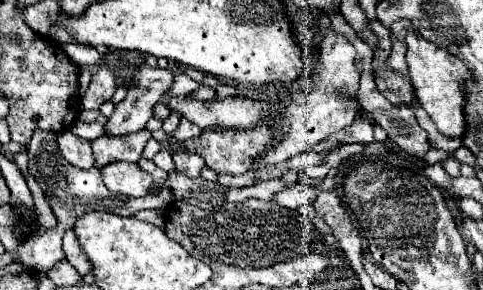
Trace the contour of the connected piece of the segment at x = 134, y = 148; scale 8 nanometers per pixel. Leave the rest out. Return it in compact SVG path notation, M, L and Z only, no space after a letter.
M142 130L130 136L106 136L102 134L92 142L92 154L94 154L94 166L102 168L106 164L126 160L126 162L138 162L144 144L150 140L150 132Z

